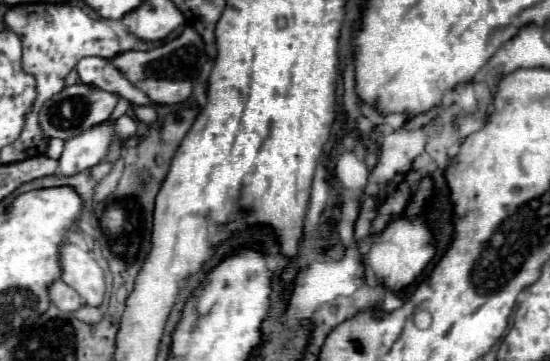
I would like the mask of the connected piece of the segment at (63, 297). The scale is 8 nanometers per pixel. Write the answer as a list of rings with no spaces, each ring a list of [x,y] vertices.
[[[56,280],[50,286],[50,300],[62,310],[62,312],[76,312],[84,302],[80,298],[80,294],[76,294],[76,290],[72,290],[68,284],[64,284],[62,280]]]

